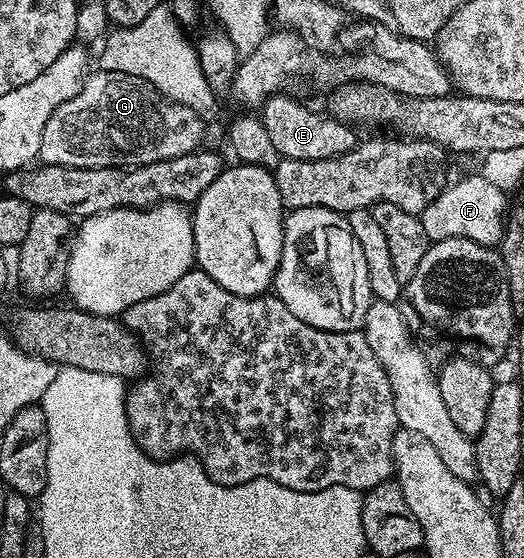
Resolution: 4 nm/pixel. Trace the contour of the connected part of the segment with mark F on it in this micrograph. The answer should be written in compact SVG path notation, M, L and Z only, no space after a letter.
M482 174L463 176L459 181L448 183L429 206L421 213L428 241L434 242L445 238L469 238L469 242L498 245L503 237L507 219L508 193L493 186Z

